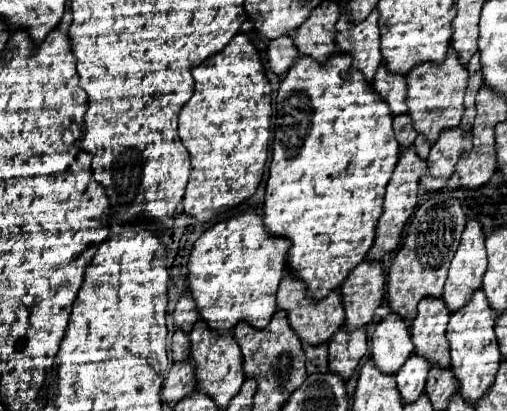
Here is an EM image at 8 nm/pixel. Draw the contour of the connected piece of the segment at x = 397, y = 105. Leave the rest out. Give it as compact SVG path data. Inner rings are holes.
M380 66L374 78L374 92L390 106L390 114L406 114L408 106L404 102L404 90L406 90L406 78L400 74L392 74L386 70L386 66Z

